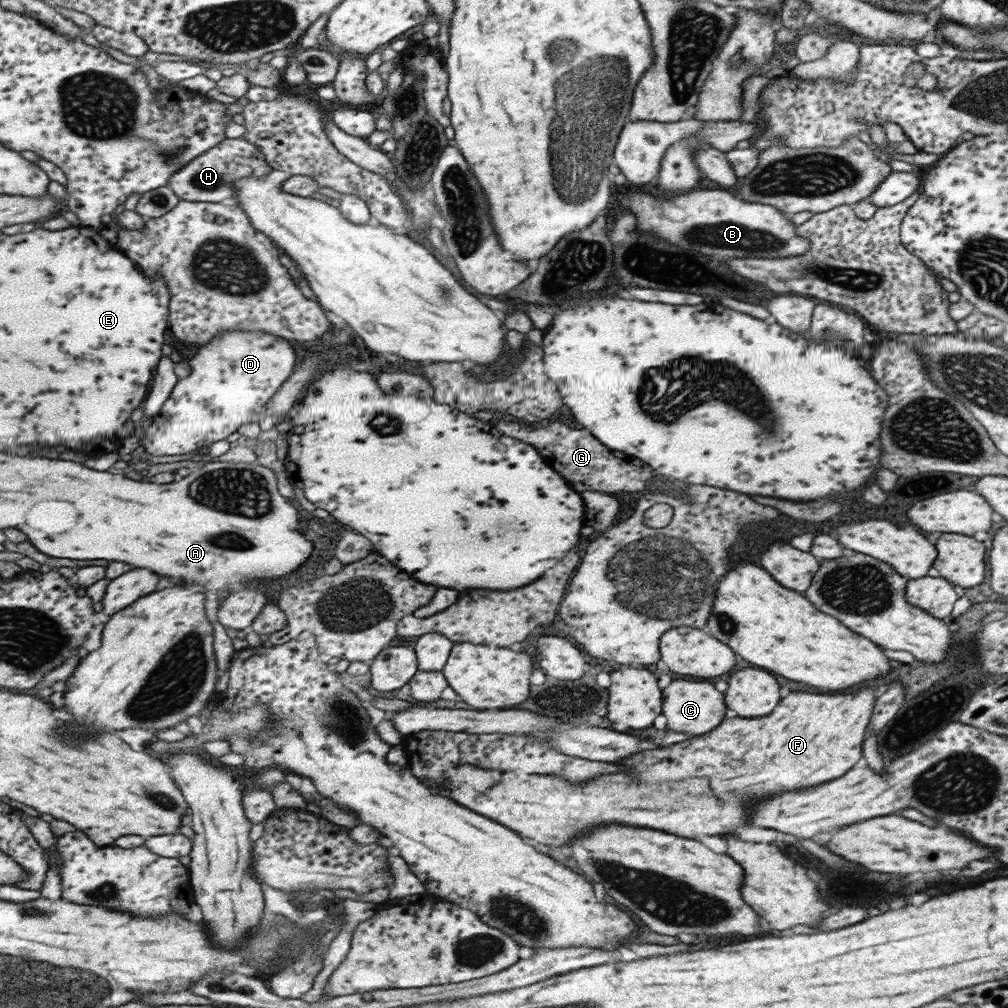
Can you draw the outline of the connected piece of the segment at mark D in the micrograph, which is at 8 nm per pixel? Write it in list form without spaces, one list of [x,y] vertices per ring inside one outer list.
[[[259,330],[221,332],[221,336],[214,336],[213,340],[201,345],[190,360],[189,376],[173,385],[167,400],[164,400],[152,423],[145,429],[144,437],[139,440],[139,444],[155,456],[187,454],[202,446],[208,447],[235,432],[241,424],[257,419],[259,414],[265,412],[266,402],[275,389],[293,372],[293,364],[299,362],[285,339]]]

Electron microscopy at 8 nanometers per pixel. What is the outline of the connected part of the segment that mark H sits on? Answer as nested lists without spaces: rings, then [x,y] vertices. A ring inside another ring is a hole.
[[[242,138],[220,140],[213,148],[181,167],[169,178],[167,186],[182,201],[232,203],[235,199],[232,182],[245,177],[266,175],[272,168],[265,162],[263,153]]]

